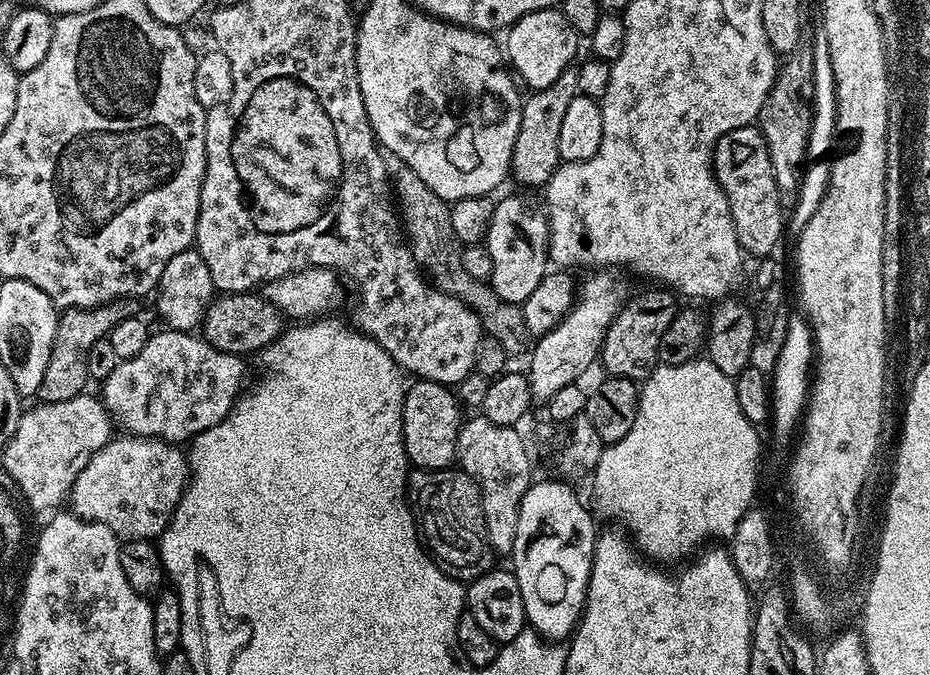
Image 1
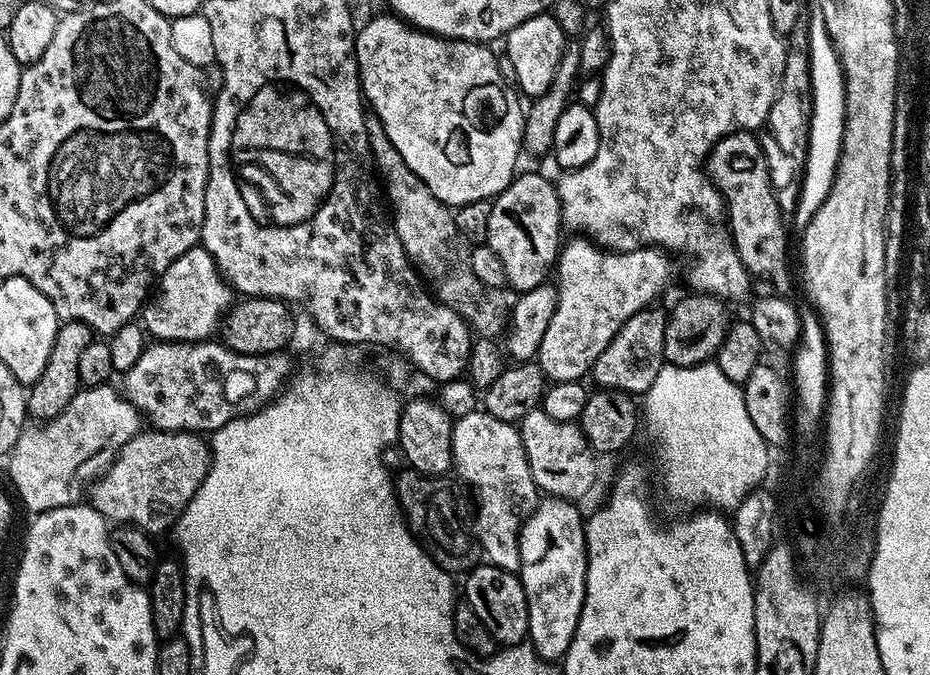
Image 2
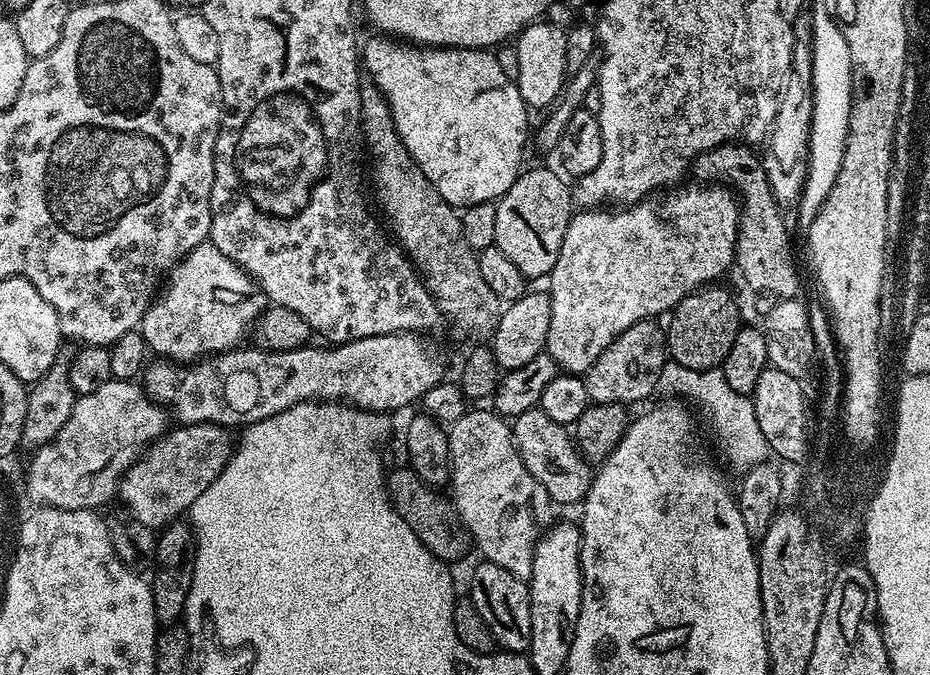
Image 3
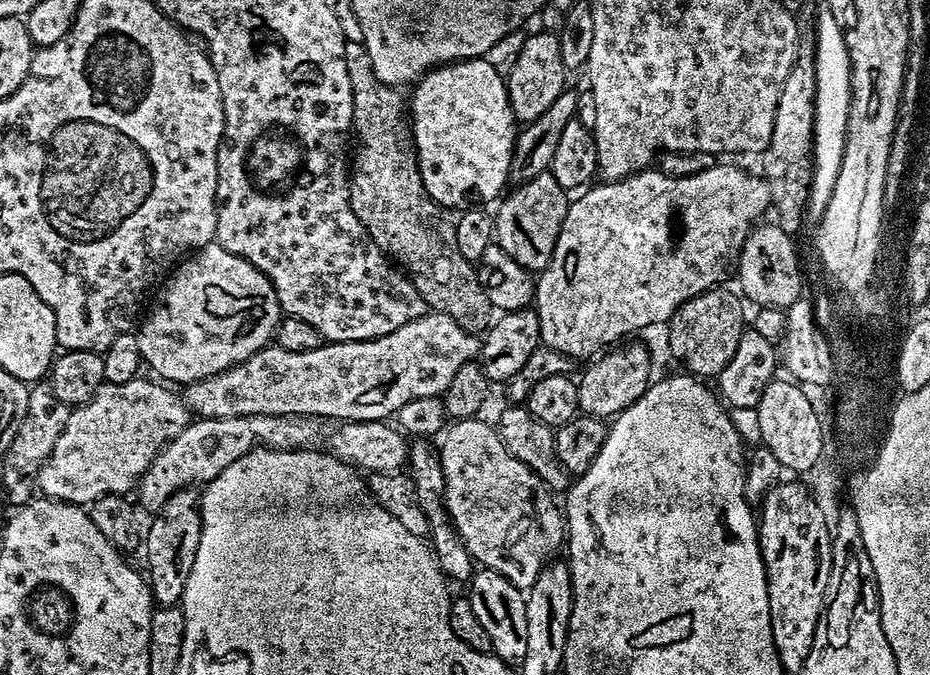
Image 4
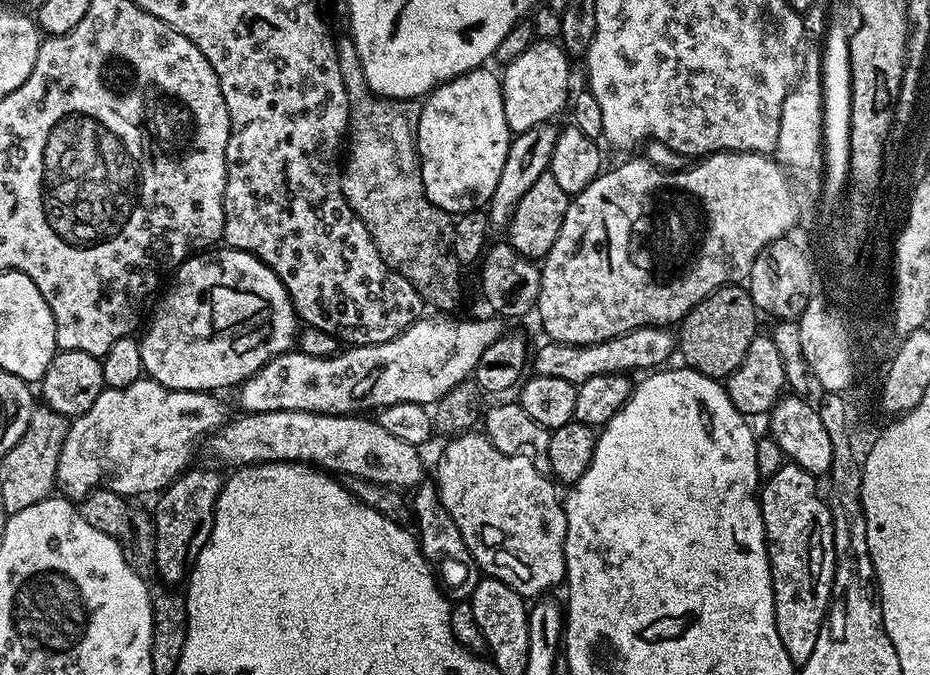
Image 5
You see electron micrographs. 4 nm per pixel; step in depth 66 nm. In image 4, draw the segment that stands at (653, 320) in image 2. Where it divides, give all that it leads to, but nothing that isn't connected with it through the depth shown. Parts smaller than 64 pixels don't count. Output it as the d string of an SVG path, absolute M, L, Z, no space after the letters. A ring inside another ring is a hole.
M628 344L613 347L599 358L593 359L581 376L578 376L578 406L585 416L615 418L630 405L638 402L642 394L653 383L652 356L644 344Z

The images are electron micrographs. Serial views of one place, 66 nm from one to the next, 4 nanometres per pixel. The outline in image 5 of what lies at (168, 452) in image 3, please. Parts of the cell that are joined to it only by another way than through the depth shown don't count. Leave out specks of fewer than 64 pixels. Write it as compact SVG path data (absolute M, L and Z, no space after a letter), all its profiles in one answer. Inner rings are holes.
M298 410L250 412L240 414L237 420L229 419L217 432L212 433L207 444L209 450L222 463L232 464L231 466L282 464L285 462L310 464L329 474L339 474L344 478L356 476L359 480L378 482L401 490L415 489L425 479L424 464L420 461L421 449L410 442L402 442L402 438L389 434L387 430L382 430L382 426L378 426L375 419L364 414L335 416L325 412L299 412Z

